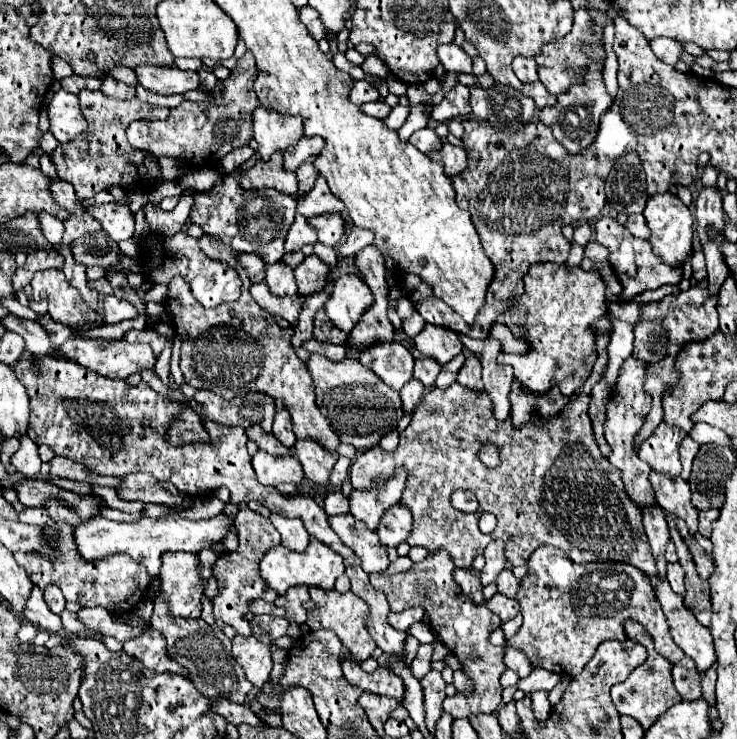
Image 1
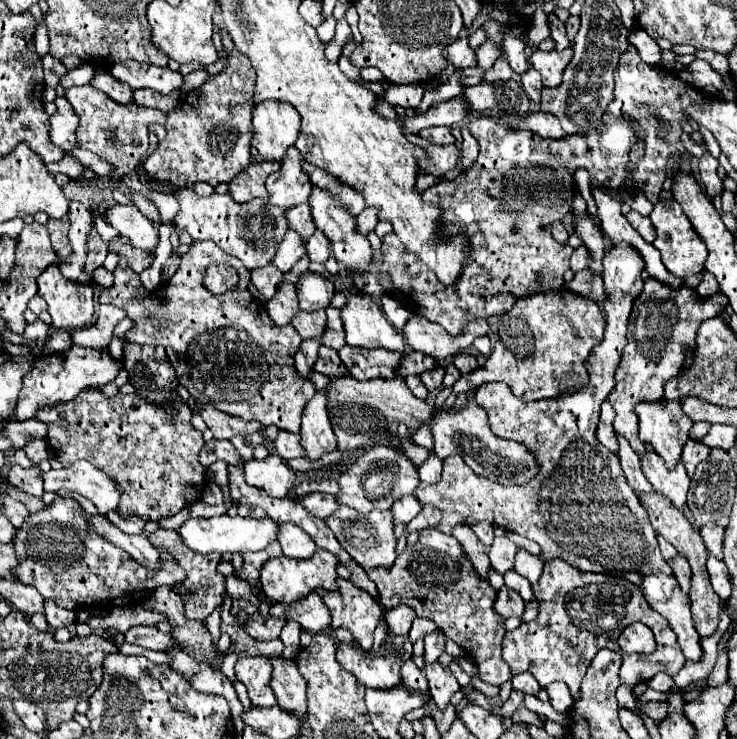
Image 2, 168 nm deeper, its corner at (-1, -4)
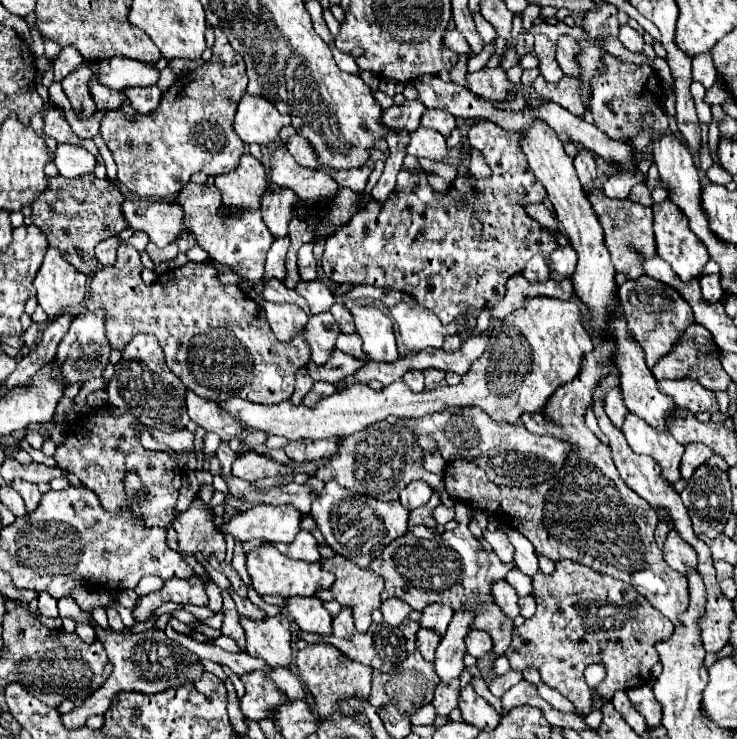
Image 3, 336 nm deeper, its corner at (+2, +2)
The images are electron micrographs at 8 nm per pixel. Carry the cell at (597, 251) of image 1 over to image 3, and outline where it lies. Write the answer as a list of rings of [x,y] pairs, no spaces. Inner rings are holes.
[[[570,245],[558,247],[556,251],[552,251],[552,255],[546,259],[548,269],[550,269],[550,279],[554,279],[554,281],[568,279],[576,267],[576,259],[578,259],[578,255]]]

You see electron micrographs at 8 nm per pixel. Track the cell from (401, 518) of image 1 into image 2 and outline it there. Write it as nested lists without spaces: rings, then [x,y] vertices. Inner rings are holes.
[[[413,495],[401,497],[401,499],[395,501],[393,507],[391,507],[391,513],[393,513],[393,521],[395,521],[395,525],[405,525],[405,523],[409,523],[411,519],[417,517],[419,511],[421,511],[419,501],[417,501]]]

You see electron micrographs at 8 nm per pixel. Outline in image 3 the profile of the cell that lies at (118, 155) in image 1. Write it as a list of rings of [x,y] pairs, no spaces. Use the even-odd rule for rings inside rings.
[[[82,63],[76,71],[72,71],[64,81],[62,81],[62,89],[66,93],[66,97],[72,103],[74,111],[82,111],[82,117],[90,117],[94,111],[94,101],[88,93],[88,79],[92,77],[92,69],[88,67],[88,63]]]

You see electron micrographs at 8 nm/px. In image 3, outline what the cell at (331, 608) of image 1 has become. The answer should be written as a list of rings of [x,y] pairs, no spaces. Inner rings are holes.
[[[334,555],[330,559],[322,559],[322,569],[328,569],[336,575],[336,581],[330,589],[320,589],[316,591],[316,597],[324,599],[324,601],[338,601],[340,605],[348,605],[354,609],[354,623],[358,631],[368,631],[372,619],[370,619],[370,611],[372,609],[380,609],[380,593],[384,589],[384,581],[370,569],[360,569],[356,563],[352,563],[350,559],[344,559],[342,555]]]

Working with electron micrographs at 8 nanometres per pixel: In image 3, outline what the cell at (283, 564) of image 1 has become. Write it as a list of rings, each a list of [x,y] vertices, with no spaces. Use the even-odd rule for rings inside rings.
[[[262,545],[246,555],[246,571],[252,579],[252,587],[258,595],[284,595],[284,597],[312,597],[322,579],[322,569],[318,563],[306,563],[306,561],[294,561],[282,555],[274,545]]]

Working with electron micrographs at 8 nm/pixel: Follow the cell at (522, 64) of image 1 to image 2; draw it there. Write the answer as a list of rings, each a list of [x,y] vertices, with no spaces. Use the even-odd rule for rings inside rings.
[[[507,35],[503,39],[503,49],[507,53],[511,69],[517,75],[523,75],[529,69],[529,63],[527,63],[527,57],[525,57],[525,43],[519,37],[515,37],[515,35]]]

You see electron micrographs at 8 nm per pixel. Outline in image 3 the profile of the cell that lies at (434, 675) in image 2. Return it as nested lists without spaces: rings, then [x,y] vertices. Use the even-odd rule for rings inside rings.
[[[472,609],[454,611],[454,617],[438,645],[436,651],[436,673],[442,683],[448,683],[460,677],[464,669],[464,655],[466,655],[466,635],[472,629]]]

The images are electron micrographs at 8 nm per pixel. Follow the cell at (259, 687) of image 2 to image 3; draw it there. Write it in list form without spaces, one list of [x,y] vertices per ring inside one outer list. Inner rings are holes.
[[[260,671],[246,673],[242,677],[246,685],[246,695],[240,699],[242,715],[250,721],[262,721],[262,719],[272,719],[276,707],[280,707],[284,695],[280,689],[268,681]]]

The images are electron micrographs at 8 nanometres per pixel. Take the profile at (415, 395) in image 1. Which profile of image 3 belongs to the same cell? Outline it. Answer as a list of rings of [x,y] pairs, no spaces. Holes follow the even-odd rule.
[[[408,371],[402,379],[412,391],[424,391],[424,375],[422,375],[422,371]]]

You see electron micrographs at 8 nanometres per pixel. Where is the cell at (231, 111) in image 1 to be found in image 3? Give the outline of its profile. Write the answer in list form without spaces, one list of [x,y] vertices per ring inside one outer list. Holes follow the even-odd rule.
[[[214,29],[214,35],[216,43],[212,47],[212,57],[192,73],[178,77],[174,85],[164,91],[164,99],[160,99],[160,107],[156,107],[152,115],[140,115],[132,111],[132,107],[126,103],[120,109],[104,115],[100,123],[100,135],[104,137],[116,159],[118,179],[122,181],[122,185],[126,185],[130,193],[146,199],[174,199],[194,173],[204,171],[212,177],[226,175],[240,161],[244,153],[244,143],[234,133],[232,121],[236,115],[236,103],[246,93],[246,65],[244,59],[230,47],[228,39],[220,29]]]

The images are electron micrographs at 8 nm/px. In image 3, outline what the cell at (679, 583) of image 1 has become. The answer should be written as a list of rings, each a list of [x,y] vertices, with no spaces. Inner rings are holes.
[[[670,531],[670,533],[668,533],[662,551],[664,551],[664,561],[666,561],[672,569],[676,569],[676,571],[680,571],[680,573],[686,573],[686,565],[696,567],[696,563],[698,563],[696,551],[694,551],[686,541],[682,541],[682,539],[676,535],[676,531]]]

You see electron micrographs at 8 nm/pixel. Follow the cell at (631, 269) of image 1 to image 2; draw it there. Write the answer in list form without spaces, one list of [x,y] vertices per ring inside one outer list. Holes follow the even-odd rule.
[[[611,245],[605,253],[603,281],[607,301],[603,303],[603,311],[607,331],[585,363],[589,371],[589,383],[585,387],[569,395],[541,401],[519,401],[509,385],[495,381],[483,383],[477,389],[473,399],[487,411],[491,431],[501,435],[501,439],[523,443],[527,451],[535,455],[535,461],[539,461],[539,473],[527,485],[501,487],[495,481],[475,475],[463,457],[453,455],[443,461],[441,479],[435,485],[421,483],[413,495],[423,507],[433,505],[441,511],[443,521],[435,527],[441,533],[449,533],[449,527],[455,525],[473,527],[479,521],[487,521],[493,527],[503,527],[505,531],[539,543],[541,561],[563,559],[579,571],[605,573],[631,581],[643,591],[647,603],[669,621],[671,629],[677,633],[683,655],[691,661],[699,661],[703,657],[703,647],[693,627],[691,601],[687,593],[681,591],[671,567],[663,559],[647,511],[627,485],[619,457],[599,445],[595,437],[599,407],[615,385],[613,375],[627,343],[625,333],[631,307],[635,297],[643,293],[643,271],[643,257],[629,245]]]

